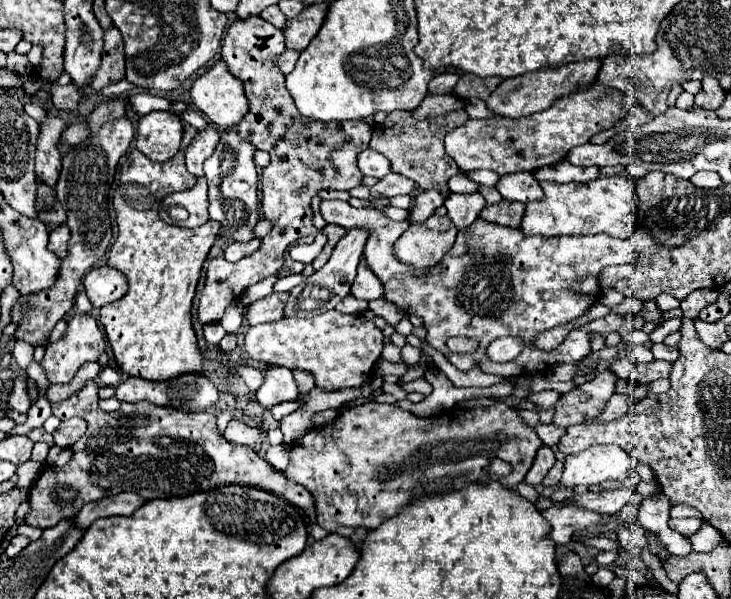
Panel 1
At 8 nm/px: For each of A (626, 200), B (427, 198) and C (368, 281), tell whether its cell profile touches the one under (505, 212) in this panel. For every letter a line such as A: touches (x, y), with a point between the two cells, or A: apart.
A: touches (522, 215)
B: apart
C: apart

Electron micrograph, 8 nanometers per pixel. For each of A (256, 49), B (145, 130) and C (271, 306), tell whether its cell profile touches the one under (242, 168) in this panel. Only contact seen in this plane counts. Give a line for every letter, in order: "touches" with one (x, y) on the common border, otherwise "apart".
A: touches (245, 137)
B: apart
C: apart

